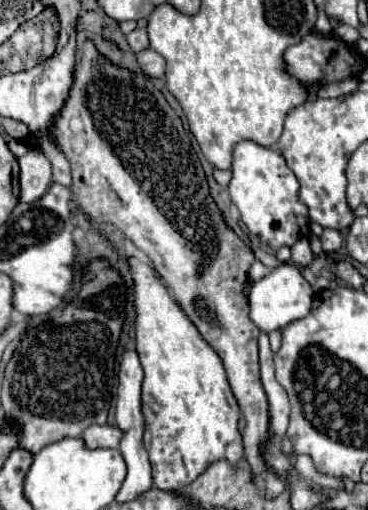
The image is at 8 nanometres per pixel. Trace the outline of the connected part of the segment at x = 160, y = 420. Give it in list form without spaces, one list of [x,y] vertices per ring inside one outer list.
[[[131,258],[131,274],[135,280],[135,332],[137,332],[137,354],[145,370],[143,380],[143,416],[145,416],[145,448],[149,452],[153,468],[153,486],[163,492],[177,492],[191,484],[209,464],[227,460],[233,468],[245,464],[243,438],[237,428],[239,406],[229,388],[225,368],[215,350],[201,338],[199,330],[185,318],[181,306],[169,296],[169,290],[155,280],[153,268],[139,258]]]

